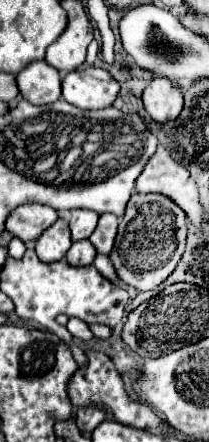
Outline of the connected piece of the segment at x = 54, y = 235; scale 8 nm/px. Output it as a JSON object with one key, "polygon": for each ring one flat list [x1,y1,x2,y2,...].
{"polygon":[[61,217,57,219,49,229,43,231,43,235,35,241,35,251,41,261,61,261,65,253,71,247,71,231,69,223]]}

